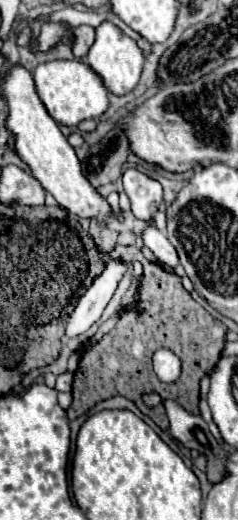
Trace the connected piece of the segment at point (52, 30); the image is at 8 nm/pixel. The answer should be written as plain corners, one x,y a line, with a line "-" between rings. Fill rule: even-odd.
44,23
42,25
42,33
36,39
36,47
38,51
48,51
50,47
54,47
62,37
66,43
72,43
72,29
60,25
60,23

